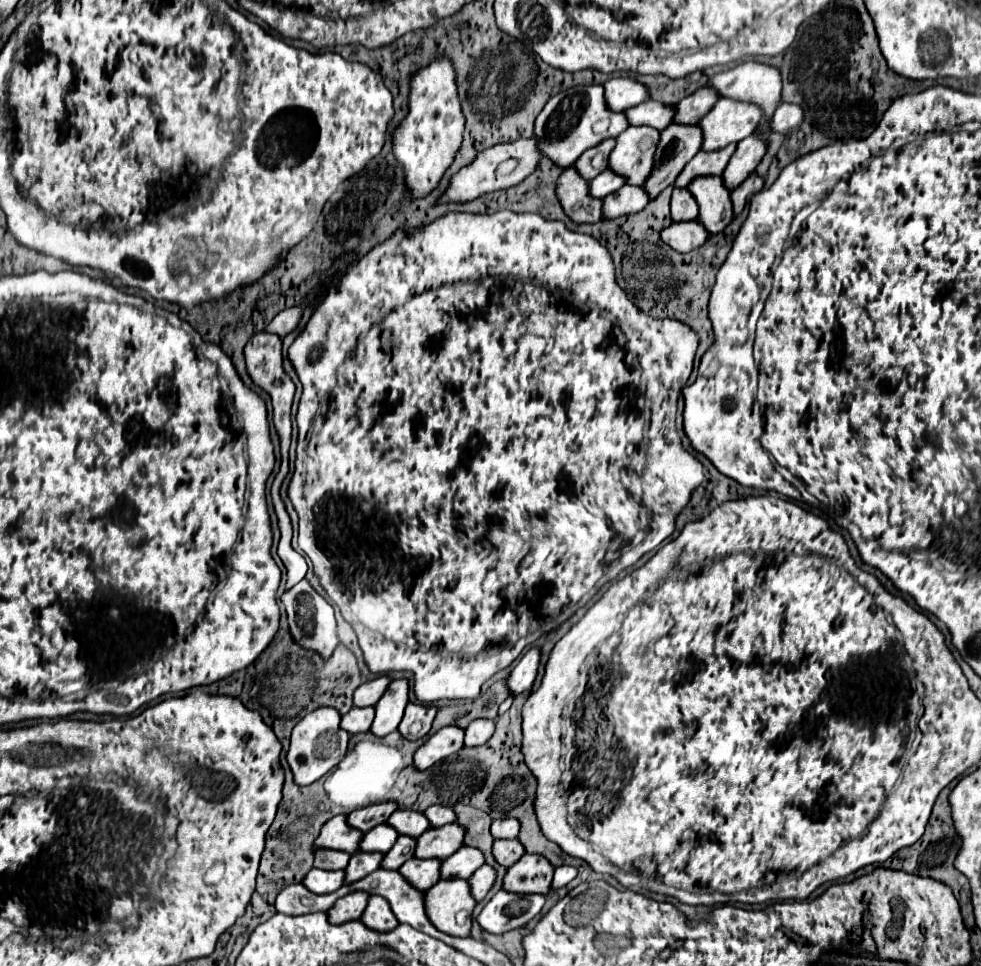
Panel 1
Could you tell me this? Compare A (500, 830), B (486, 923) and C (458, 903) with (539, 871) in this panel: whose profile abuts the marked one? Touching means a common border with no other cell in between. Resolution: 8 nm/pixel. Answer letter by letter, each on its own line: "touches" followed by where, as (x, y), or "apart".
A: apart
B: touches (523, 893)
C: apart

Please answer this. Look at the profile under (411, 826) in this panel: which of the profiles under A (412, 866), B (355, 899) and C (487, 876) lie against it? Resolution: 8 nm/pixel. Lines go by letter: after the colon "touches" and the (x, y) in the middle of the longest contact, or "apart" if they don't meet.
A: apart
B: apart
C: apart

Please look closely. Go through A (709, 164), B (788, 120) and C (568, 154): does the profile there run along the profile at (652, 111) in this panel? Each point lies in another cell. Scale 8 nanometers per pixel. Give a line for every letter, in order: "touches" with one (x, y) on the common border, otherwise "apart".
A: apart
B: apart
C: touches (627, 118)

